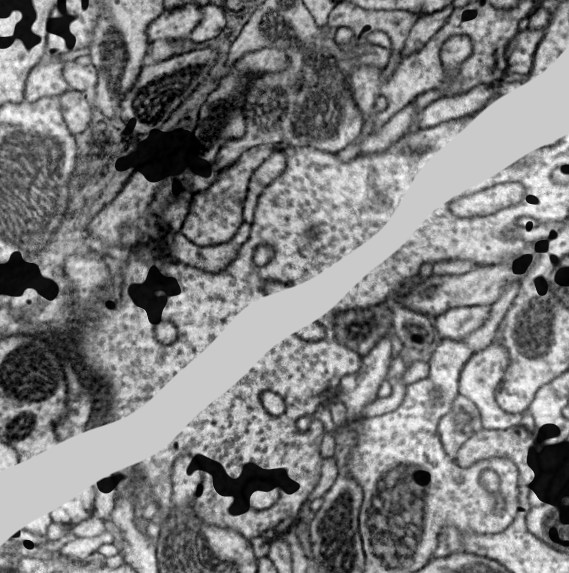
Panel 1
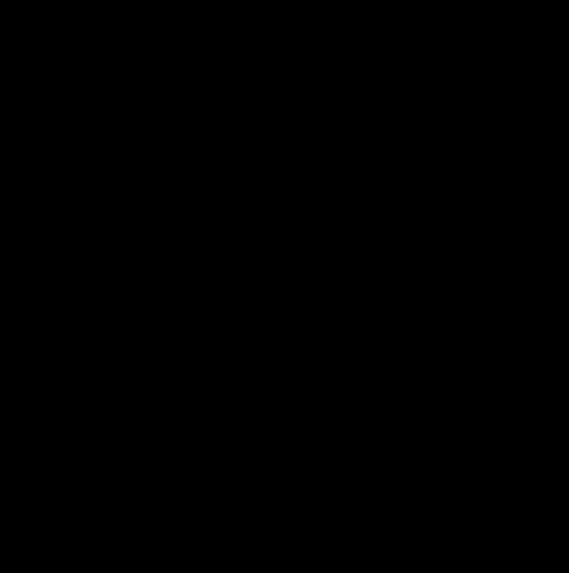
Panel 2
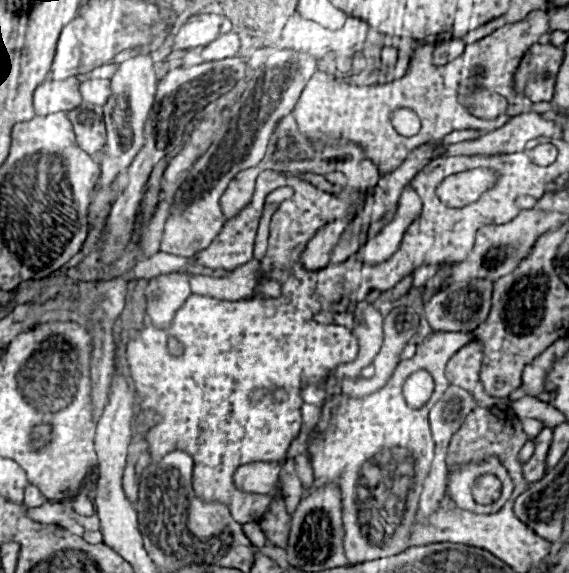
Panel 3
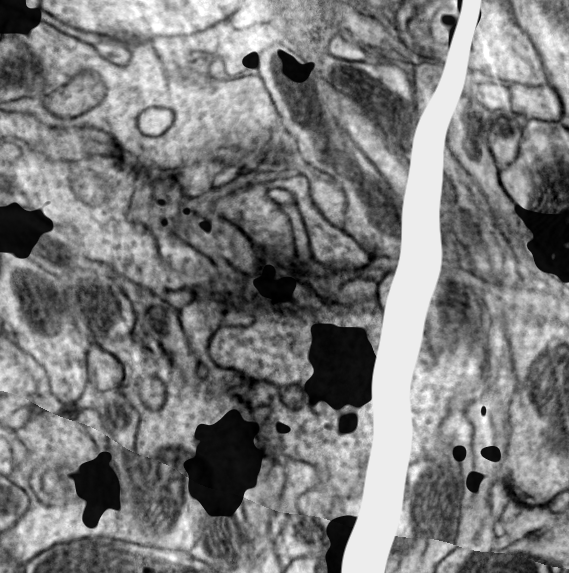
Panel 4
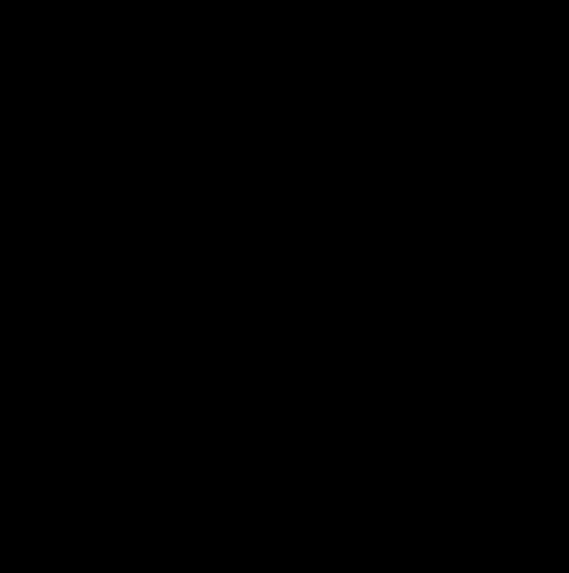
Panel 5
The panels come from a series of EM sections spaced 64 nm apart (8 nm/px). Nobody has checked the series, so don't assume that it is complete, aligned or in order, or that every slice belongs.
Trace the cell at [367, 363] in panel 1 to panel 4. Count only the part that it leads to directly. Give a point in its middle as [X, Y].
[197, 320]

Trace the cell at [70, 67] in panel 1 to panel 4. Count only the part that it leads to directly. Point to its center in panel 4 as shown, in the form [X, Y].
[491, 96]

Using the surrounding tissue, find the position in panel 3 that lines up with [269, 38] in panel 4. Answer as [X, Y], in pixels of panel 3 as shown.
[307, 35]

